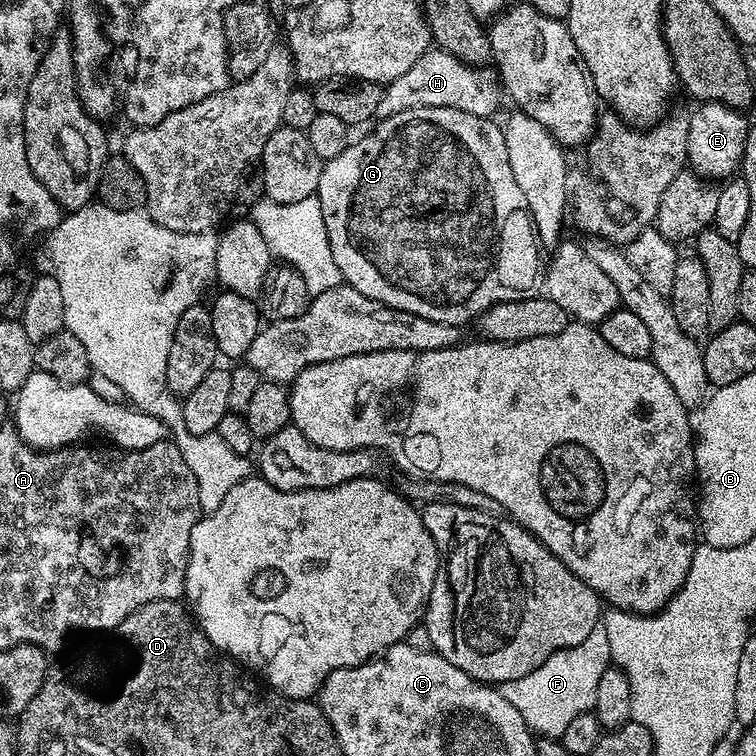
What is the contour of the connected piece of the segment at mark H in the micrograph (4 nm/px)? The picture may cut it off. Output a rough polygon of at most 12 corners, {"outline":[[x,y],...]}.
{"outline":[[443,48],[381,91],[376,116],[453,108],[495,117],[502,84]]}

